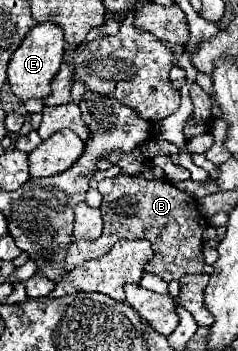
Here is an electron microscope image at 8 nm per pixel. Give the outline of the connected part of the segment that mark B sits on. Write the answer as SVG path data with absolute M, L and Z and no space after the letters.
M119 174L113 178L103 178L99 182L99 192L103 194L101 214L103 214L103 234L93 242L77 242L77 248L69 244L65 256L65 272L75 266L95 260L107 254L117 238L145 238L153 246L153 260L147 266L147 272L161 276L165 282L179 280L187 274L201 274L203 260L203 230L209 226L197 210L197 200L177 186L165 180L147 180L143 176Z

